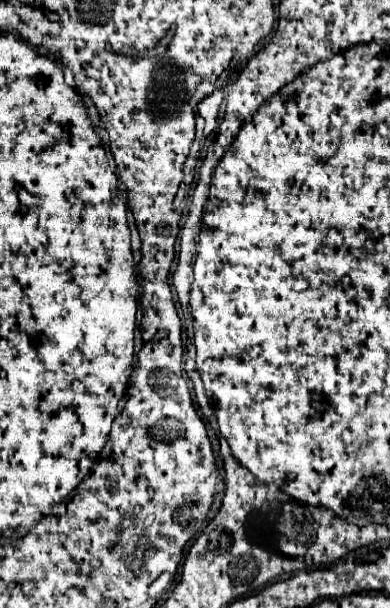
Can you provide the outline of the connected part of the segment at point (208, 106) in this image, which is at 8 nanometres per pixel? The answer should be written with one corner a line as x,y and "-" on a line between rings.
225,83
214,90
214,92
204,98
197,106
198,114
205,119
205,133
212,133
218,128
218,113
225,98
225,91
223,89

